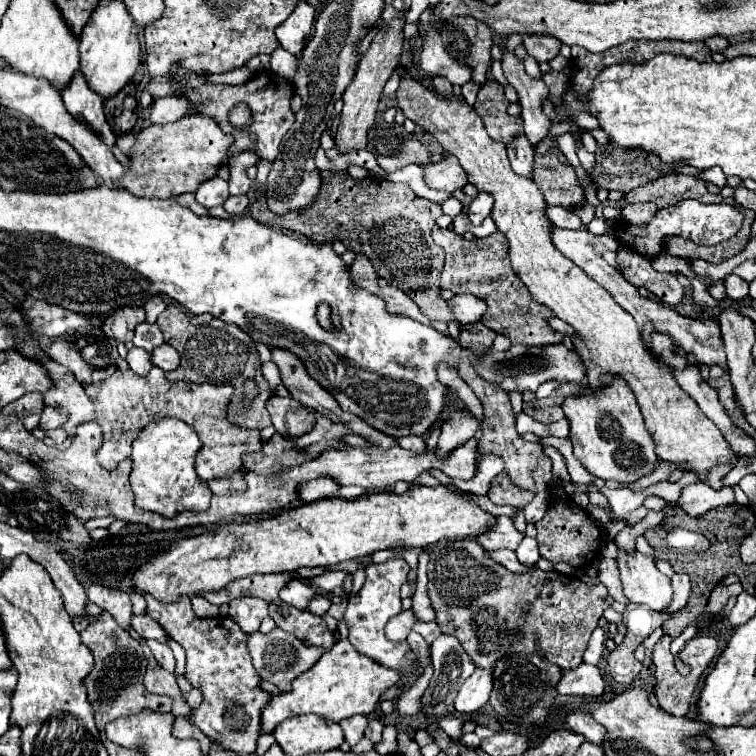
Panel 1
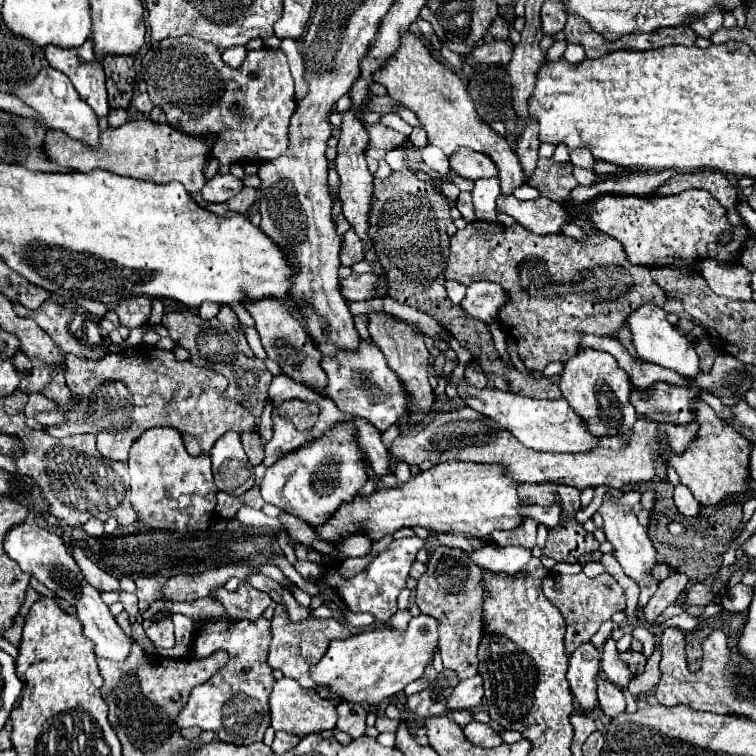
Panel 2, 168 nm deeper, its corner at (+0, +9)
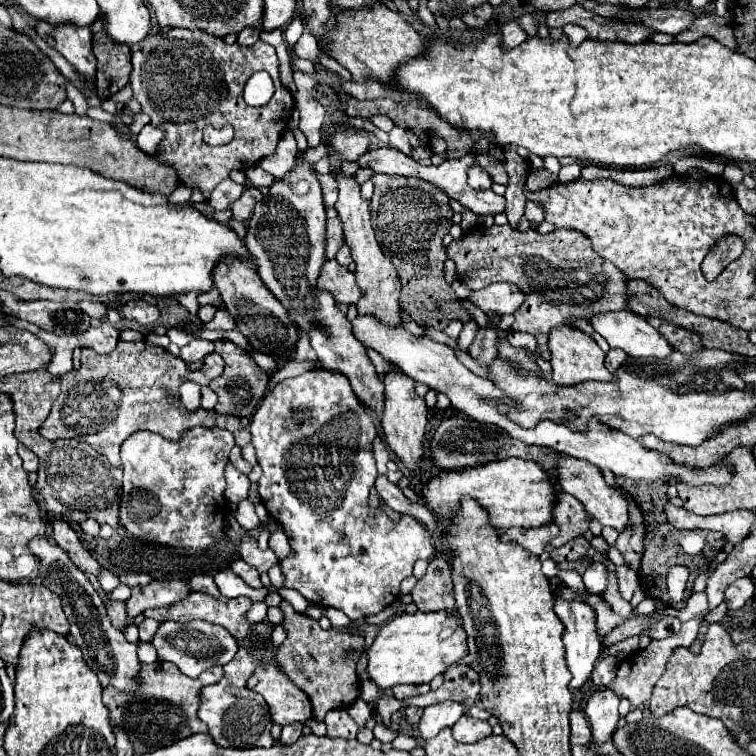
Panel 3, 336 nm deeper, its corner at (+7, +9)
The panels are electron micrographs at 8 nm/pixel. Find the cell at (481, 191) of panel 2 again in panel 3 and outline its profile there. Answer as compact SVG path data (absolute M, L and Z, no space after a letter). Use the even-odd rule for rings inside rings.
M476 163L468 169L468 185L472 187L472 189L476 189L476 191L482 191L482 189L490 189L490 185L492 185L492 179L490 179L490 175L484 171L484 169L480 169Z

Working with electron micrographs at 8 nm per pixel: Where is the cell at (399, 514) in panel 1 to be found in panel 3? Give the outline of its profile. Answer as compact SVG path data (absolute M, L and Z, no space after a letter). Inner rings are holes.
M508 457L502 461L490 461L484 465L474 465L464 469L446 469L428 479L422 491L426 507L438 517L450 517L458 513L460 501L466 495L488 511L490 525L498 531L510 527L540 527L552 521L554 485L534 461Z

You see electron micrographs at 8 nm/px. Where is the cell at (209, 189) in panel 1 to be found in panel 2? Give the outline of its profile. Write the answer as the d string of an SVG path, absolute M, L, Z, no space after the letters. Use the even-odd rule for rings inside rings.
M215 175L211 181L205 183L201 195L207 203L225 203L235 197L243 189L243 181L235 175Z

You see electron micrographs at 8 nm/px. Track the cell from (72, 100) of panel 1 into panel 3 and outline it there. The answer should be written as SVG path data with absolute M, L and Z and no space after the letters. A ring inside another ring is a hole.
M38 21L36 23L36 33L52 49L56 49L76 69L76 73L86 83L94 83L96 57L92 53L90 27L72 27L72 25L54 27L54 25L46 23L46 21Z

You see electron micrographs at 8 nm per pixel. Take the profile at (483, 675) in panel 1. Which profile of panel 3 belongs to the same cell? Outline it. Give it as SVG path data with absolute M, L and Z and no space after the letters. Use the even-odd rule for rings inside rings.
M442 701L440 705L430 705L424 709L424 715L418 723L422 739L430 739L440 729L452 727L466 713L466 705L462 701Z

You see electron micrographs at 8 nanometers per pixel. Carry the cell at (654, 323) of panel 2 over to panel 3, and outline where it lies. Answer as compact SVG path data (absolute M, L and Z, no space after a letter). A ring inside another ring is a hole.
M630 309L594 315L590 325L608 341L610 347L618 347L630 357L664 359L674 349L646 317L640 317Z

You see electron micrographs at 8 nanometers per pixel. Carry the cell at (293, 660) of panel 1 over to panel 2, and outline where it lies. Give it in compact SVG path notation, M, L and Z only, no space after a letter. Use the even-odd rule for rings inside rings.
M277 605L275 617L273 617L273 641L269 649L269 665L273 669L283 671L283 675L295 679L301 683L301 687L315 689L323 699L331 699L331 691L327 685L319 685L311 679L309 669L321 661L321 657L327 653L327 647L333 639L347 639L351 637L351 631L347 625L339 623L337 619L303 619L299 623L293 623L287 615L287 609L283 605Z

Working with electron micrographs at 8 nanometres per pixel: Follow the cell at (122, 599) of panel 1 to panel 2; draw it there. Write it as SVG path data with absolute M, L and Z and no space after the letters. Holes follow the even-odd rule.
M73 545L71 551L73 551L73 557L75 557L81 573L85 575L85 579L87 579L91 585L95 585L95 589L101 591L101 587L105 587L105 591L119 591L119 581L117 581L113 575L109 575L109 573L105 573L103 569L99 569L99 567L83 553L83 549L81 549L79 545Z

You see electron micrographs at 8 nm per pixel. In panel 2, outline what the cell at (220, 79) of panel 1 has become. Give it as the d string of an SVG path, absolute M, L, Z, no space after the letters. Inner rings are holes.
M233 45L233 47L227 47L223 51L223 59L227 63L241 63L245 55L247 55L247 49L243 45Z

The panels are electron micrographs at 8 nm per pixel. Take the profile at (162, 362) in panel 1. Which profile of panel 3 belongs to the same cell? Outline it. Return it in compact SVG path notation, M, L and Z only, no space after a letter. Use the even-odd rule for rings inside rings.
M196 339L190 345L180 349L180 359L184 359L186 363L196 363L196 361L200 361L204 355L208 355L212 351L214 351L214 343L212 341Z

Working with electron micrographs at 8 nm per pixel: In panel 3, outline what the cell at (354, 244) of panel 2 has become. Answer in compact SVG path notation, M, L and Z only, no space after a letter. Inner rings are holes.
M334 207L326 209L326 215L328 215L328 229L326 229L326 241L328 241L328 245L326 245L326 257L328 259L334 259L336 253L338 253L338 249L340 249L340 245L344 245L342 221L340 221L340 217L338 217L338 213L336 213Z

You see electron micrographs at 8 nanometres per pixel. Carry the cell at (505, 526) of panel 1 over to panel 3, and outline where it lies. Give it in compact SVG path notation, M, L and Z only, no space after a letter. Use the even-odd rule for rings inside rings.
M550 523L550 525L542 525L542 527L532 527L532 529L514 527L514 529L502 531L500 541L516 541L516 545L524 545L524 549L528 549L528 553L540 555L544 551L544 547L550 543L550 539L554 539L556 535L558 535L558 527L554 523Z

